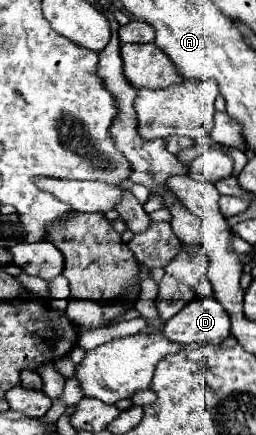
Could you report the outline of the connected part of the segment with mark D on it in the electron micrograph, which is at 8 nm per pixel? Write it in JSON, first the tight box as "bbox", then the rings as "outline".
{"bbox":[164,299,230,345],"outline":[[[194,299],[166,321],[164,335],[174,343],[220,345],[230,335],[230,317],[216,299]]]}

